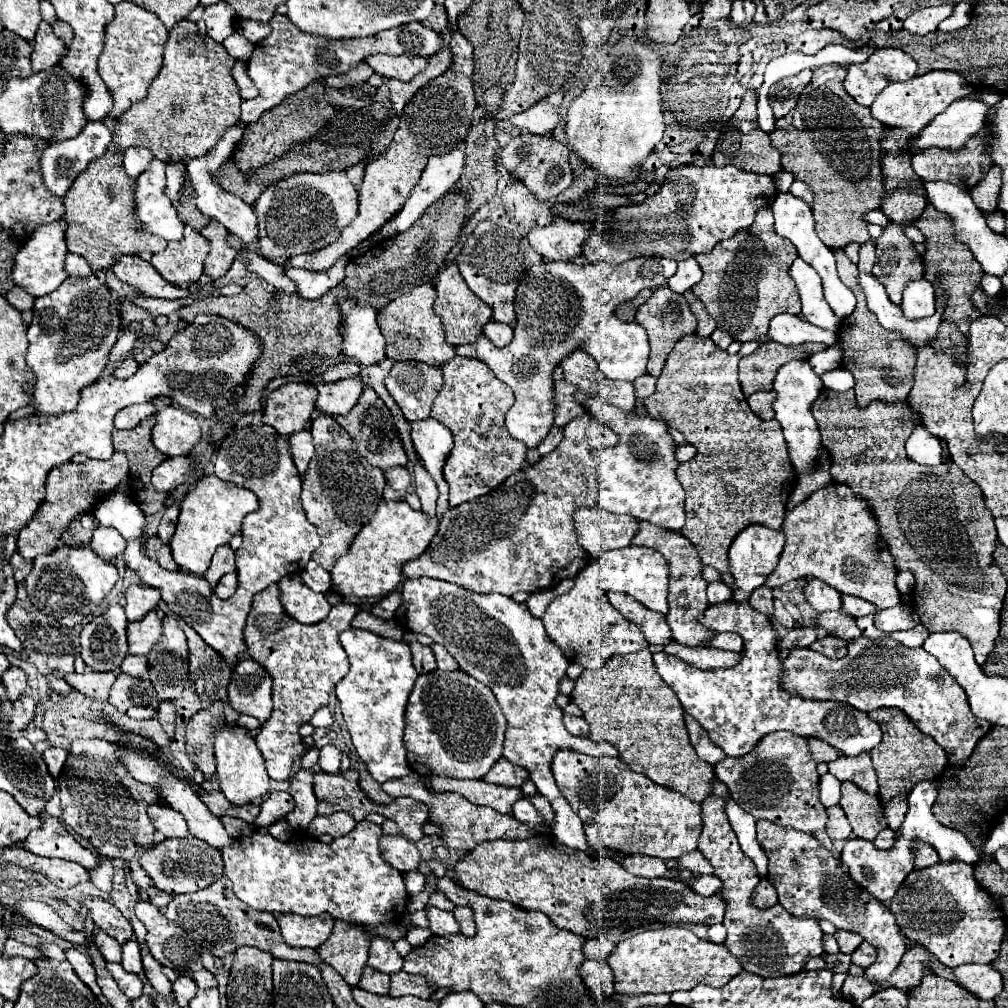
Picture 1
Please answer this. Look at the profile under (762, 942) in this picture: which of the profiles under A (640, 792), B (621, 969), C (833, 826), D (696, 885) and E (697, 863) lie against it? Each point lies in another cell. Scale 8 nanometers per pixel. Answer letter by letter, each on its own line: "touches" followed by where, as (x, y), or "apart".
A: touches (701, 826)
B: touches (733, 955)
C: apart
D: touches (719, 882)
E: touches (707, 860)

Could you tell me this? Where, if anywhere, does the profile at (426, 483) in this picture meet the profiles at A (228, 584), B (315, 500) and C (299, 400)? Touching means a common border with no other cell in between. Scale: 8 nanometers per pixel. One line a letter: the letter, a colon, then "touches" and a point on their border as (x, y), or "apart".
A: apart
B: apart
C: apart

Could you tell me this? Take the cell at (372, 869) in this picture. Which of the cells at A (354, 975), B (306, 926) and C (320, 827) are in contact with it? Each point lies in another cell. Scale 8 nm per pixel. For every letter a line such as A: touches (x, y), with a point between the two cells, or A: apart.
A: touches (365, 930)
B: touches (307, 916)
C: touches (346, 833)

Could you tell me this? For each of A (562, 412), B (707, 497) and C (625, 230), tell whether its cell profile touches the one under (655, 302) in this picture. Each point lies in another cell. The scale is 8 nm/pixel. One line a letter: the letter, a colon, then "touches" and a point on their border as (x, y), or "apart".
A: apart
B: touches (672, 349)
C: apart

